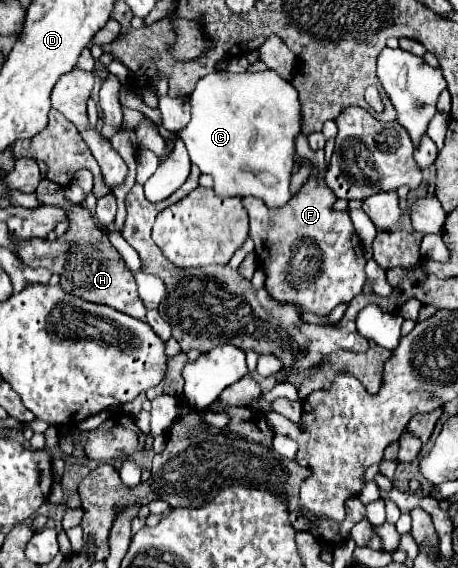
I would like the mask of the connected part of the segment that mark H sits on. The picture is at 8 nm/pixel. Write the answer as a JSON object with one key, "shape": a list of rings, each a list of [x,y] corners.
{"shape":[[[45,179],[39,183],[35,195],[39,195],[39,199],[45,199],[45,205],[61,207],[65,211],[65,215],[69,215],[69,219],[67,219],[69,229],[65,231],[65,235],[57,237],[55,241],[49,241],[49,239],[21,241],[21,239],[17,239],[17,257],[33,269],[45,267],[51,273],[57,273],[61,277],[59,287],[65,293],[83,297],[85,301],[91,301],[91,303],[109,305],[135,319],[145,319],[147,309],[137,295],[137,283],[135,283],[133,271],[125,265],[119,251],[111,245],[107,233],[95,223],[93,215],[85,207],[85,203],[69,201],[65,197],[65,187],[57,187],[57,183],[51,183]]]}

